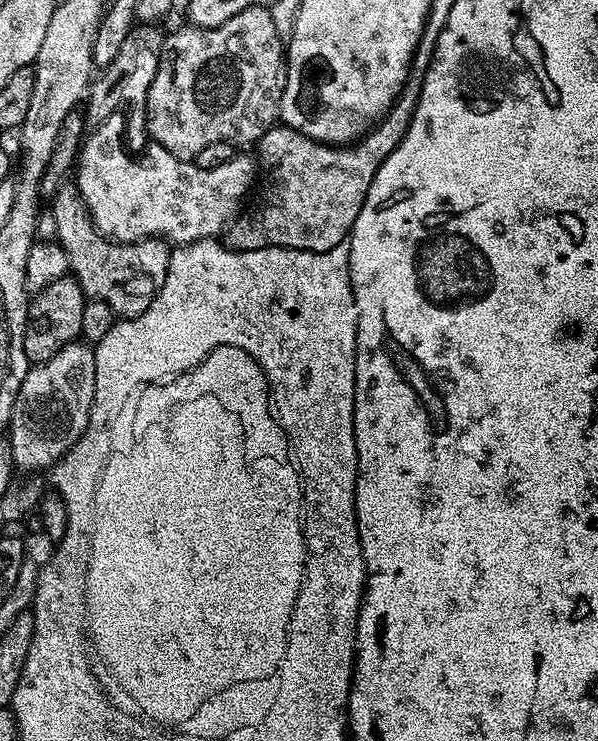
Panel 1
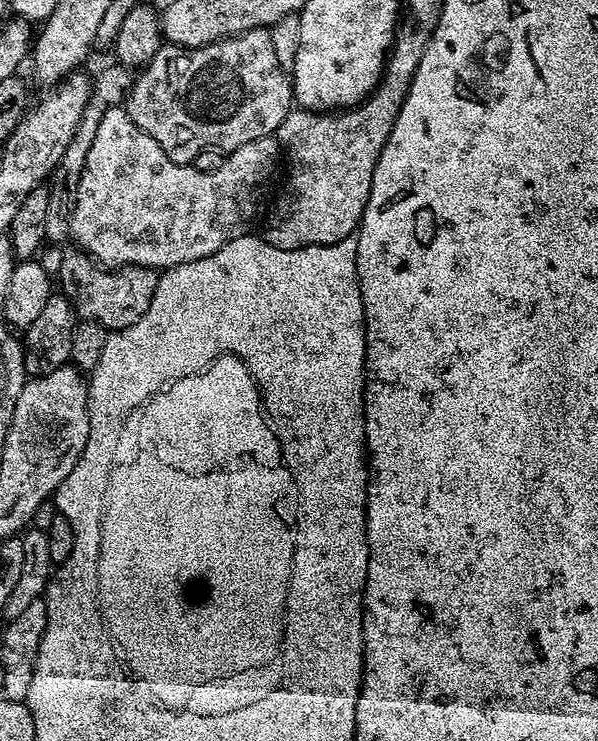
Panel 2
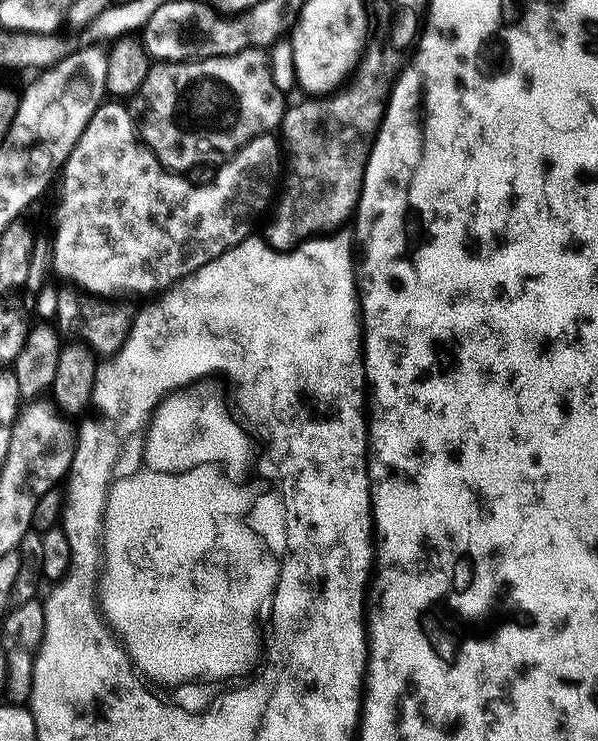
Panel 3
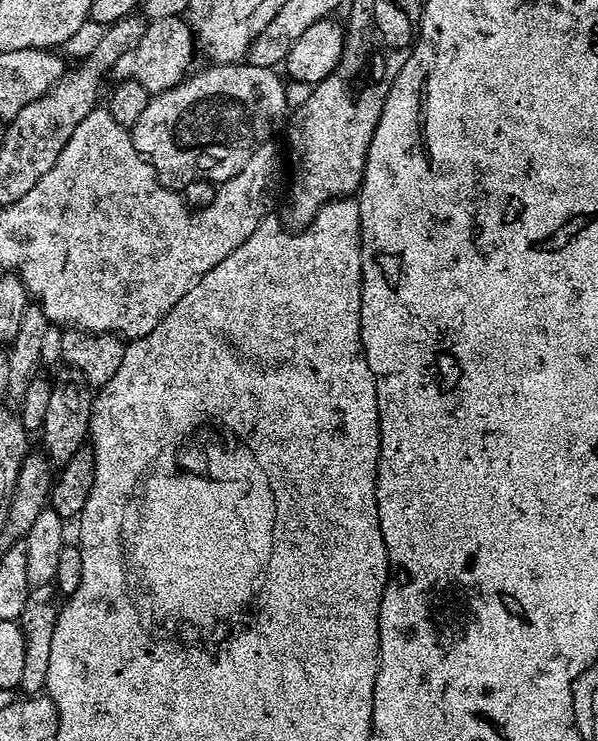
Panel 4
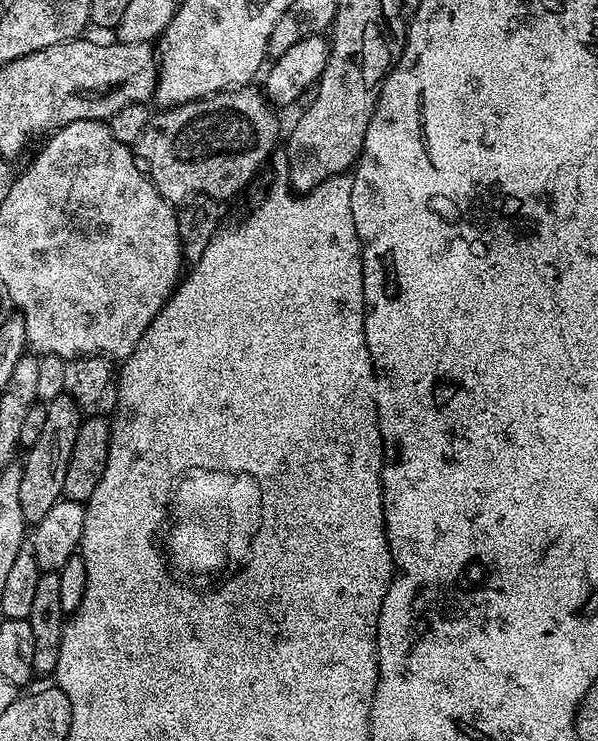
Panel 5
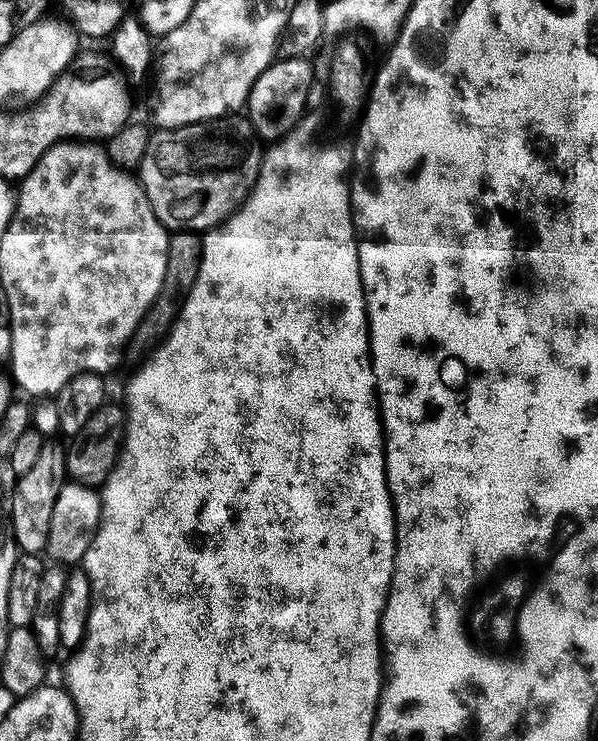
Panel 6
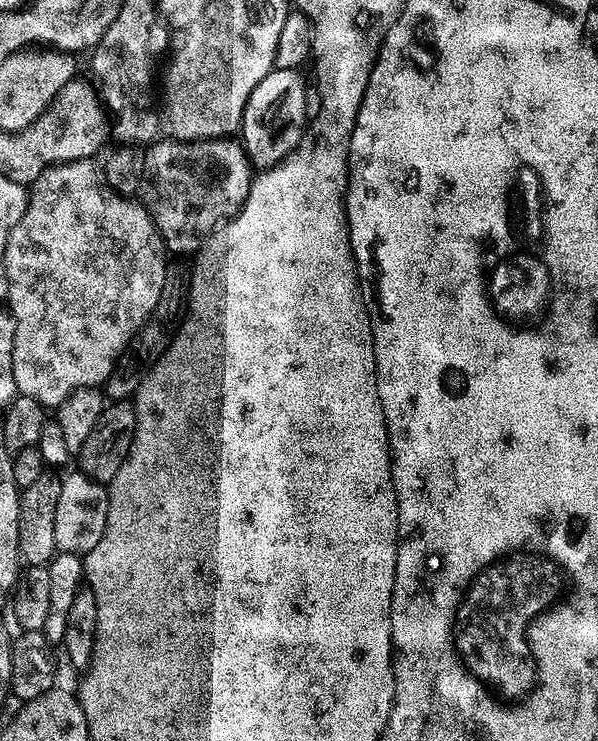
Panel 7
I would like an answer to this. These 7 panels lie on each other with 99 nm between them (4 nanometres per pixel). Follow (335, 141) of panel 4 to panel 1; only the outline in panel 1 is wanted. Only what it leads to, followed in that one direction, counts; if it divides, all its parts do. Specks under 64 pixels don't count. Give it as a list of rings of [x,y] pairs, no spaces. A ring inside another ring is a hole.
[[[415,52],[412,55],[412,65],[408,68],[408,77],[404,86],[397,94],[384,119],[371,129],[363,138],[355,141],[351,146],[333,146],[319,144],[306,134],[295,132],[287,126],[273,126],[269,132],[262,134],[258,142],[260,148],[259,163],[268,173],[263,173],[264,197],[260,205],[252,213],[241,215],[232,221],[226,229],[227,247],[236,251],[258,250],[259,248],[297,248],[305,252],[325,252],[334,246],[345,243],[349,239],[354,222],[366,202],[366,194],[370,190],[370,182],[374,182],[374,174],[390,158],[390,154],[402,142],[406,130],[412,121],[414,110],[418,106],[418,98],[422,94],[422,82],[426,78],[425,64],[420,64],[420,56]]]

